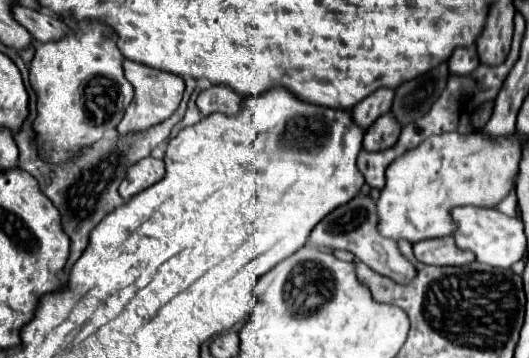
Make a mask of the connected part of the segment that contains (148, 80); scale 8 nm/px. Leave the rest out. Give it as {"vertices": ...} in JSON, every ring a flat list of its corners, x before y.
{"vertices":[[124,60,122,66,124,66,126,80,134,86,134,98,126,108,122,122,118,124,120,134,154,126,154,124,162,122,164,118,168,118,178,108,178,104,182,100,182,92,184,92,184,80,180,76,164,72,164,70,150,68,150,66,142,66,142,64,132,62,132,60]]}

